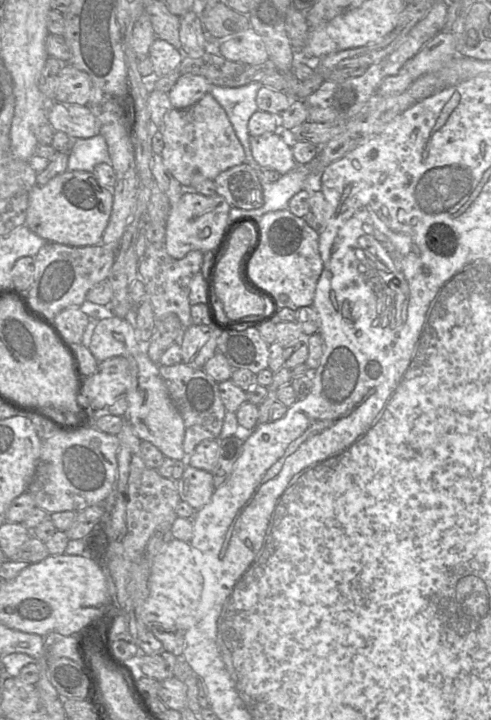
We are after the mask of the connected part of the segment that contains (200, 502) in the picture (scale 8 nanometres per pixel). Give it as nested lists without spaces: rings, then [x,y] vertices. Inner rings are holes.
[[[187,465],[182,478],[177,482],[177,489],[181,501],[199,510],[210,502],[215,492],[213,475]]]

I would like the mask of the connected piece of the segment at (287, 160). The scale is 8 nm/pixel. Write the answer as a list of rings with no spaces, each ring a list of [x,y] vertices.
[[[290,131],[282,134],[265,132],[259,136],[250,136],[252,156],[261,167],[276,170],[283,175],[297,166],[287,132]]]

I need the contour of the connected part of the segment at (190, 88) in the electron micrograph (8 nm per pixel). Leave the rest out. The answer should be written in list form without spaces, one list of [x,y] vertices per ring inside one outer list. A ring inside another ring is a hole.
[[[184,74],[178,78],[168,92],[168,98],[173,108],[188,108],[208,93],[210,87],[211,85],[205,77],[195,74]]]

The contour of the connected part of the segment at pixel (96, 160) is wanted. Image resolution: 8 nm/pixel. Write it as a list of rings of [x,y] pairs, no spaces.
[[[97,134],[91,138],[76,139],[68,154],[67,170],[93,172],[99,163],[107,163],[112,166],[104,137]]]

